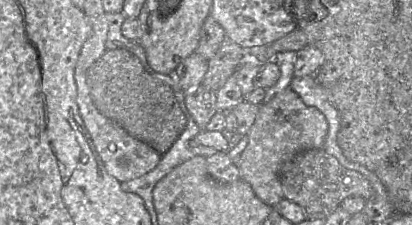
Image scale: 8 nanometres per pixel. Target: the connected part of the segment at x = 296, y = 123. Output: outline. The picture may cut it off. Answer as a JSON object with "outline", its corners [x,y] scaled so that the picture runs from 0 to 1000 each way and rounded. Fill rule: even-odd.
{"outline":[[[706,382],[672,413],[655,449],[631,467],[619,547],[604,573],[607,631],[590,707],[590,791],[614,804],[624,862],[655,911],[675,911],[694,867],[684,729],[714,684],[748,658],[786,658],[796,542],[765,476],[745,471]]]}

